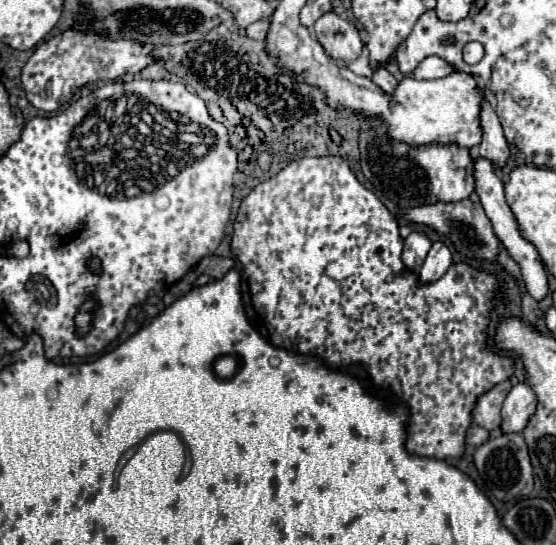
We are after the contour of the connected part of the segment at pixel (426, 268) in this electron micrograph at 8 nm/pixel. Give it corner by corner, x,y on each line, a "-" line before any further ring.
436,241
422,265
422,269
418,271
418,279
420,283
432,283
436,279
440,279
446,269
452,265
452,253
450,249
442,243
442,241

